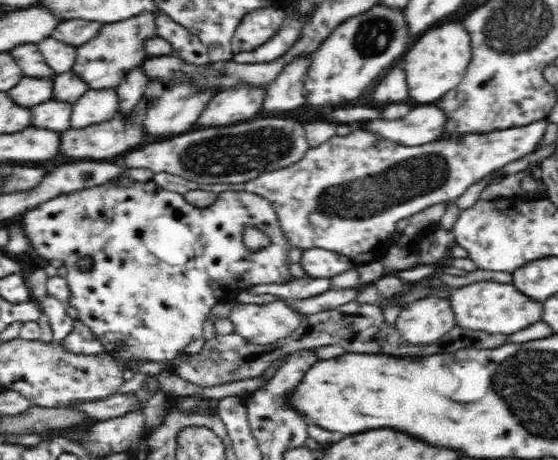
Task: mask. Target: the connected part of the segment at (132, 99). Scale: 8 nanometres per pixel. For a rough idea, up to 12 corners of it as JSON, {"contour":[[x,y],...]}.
{"contour":[[143,63],[129,71],[115,88],[119,108],[133,110],[153,80]]}

